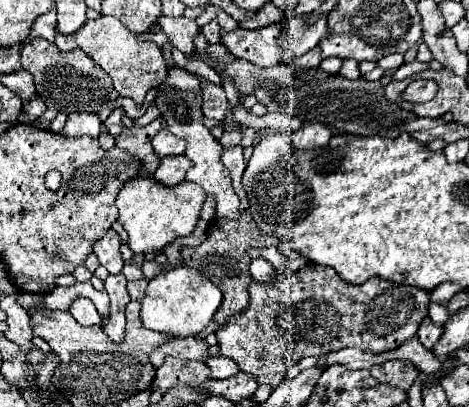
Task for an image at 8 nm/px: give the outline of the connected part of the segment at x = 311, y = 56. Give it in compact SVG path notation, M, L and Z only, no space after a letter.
M319 47L311 49L309 53L301 55L301 57L295 61L295 65L303 67L303 69L317 69L317 67L319 67L319 63L321 63L321 53L319 53Z

